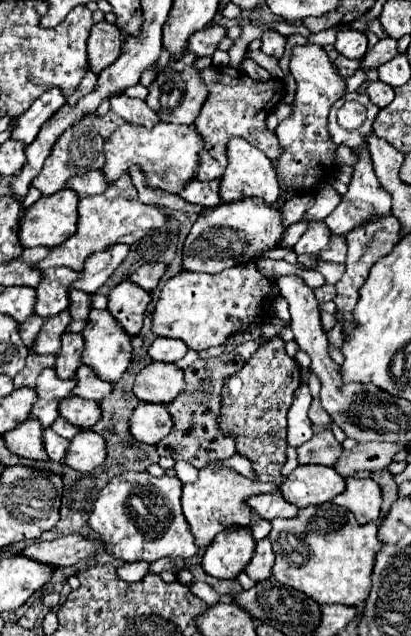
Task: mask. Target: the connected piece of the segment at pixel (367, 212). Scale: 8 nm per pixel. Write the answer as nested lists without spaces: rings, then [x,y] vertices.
[[[358,149],[356,155],[358,155],[358,163],[354,165],[354,175],[352,175],[352,181],[350,181],[348,193],[344,195],[342,203],[324,219],[324,223],[336,235],[348,235],[356,227],[362,227],[362,225],[366,225],[368,221],[372,221],[376,217],[384,217],[384,215],[392,213],[390,211],[390,207],[392,207],[390,193],[378,183],[376,175],[374,175],[374,169],[372,169],[372,161],[370,161],[368,151],[366,149]]]

